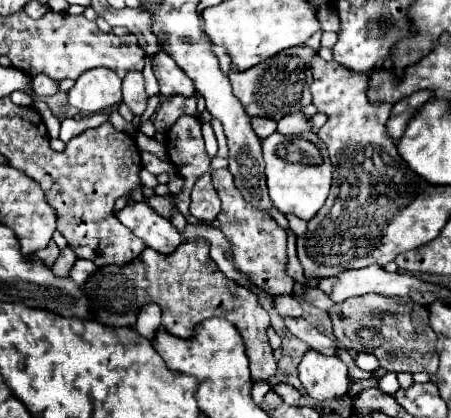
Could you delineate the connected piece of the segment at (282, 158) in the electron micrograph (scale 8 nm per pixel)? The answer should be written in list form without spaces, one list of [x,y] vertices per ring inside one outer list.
[[[279,132],[271,134],[261,144],[263,144],[263,160],[267,164],[265,176],[267,176],[268,193],[275,208],[279,208],[279,212],[283,214],[295,214],[297,218],[311,220],[325,204],[329,196],[331,178],[333,178],[325,144],[313,134],[313,140],[311,140],[313,150],[305,148],[303,152],[301,146],[295,144],[295,140],[289,140]]]

